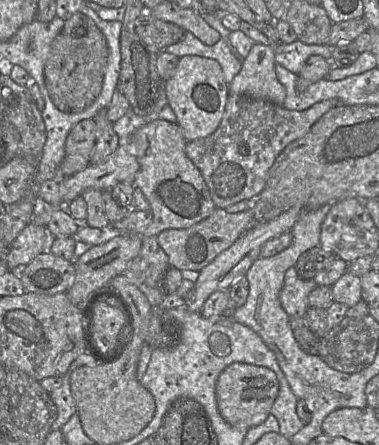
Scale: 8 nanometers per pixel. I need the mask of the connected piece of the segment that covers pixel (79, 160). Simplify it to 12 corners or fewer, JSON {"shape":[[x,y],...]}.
{"shape":[[94,119],[74,125],[65,142],[58,177],[90,163],[97,128]]}

